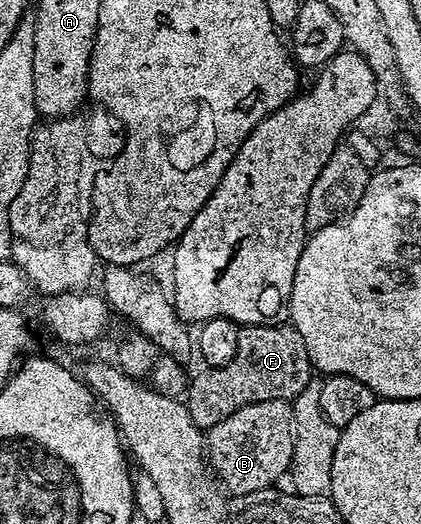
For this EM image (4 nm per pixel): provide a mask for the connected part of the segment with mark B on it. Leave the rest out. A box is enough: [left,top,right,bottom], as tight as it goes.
[203,400,293,496]

